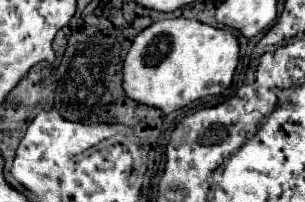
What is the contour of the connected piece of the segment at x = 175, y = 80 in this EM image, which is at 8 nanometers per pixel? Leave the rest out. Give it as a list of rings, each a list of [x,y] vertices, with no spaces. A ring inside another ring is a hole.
[[[187,17],[159,19],[135,37],[125,61],[123,89],[133,101],[171,113],[195,99],[225,91],[233,81],[237,63],[239,41],[227,27],[213,27]]]

